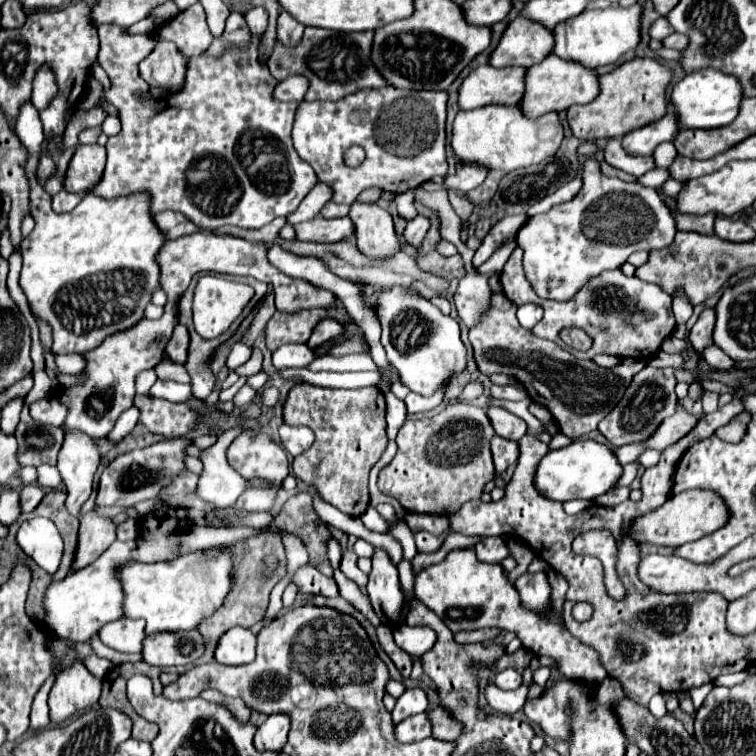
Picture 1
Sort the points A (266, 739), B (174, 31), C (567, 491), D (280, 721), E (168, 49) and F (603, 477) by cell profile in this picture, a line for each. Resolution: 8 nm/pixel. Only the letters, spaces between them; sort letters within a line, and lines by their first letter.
A D
B
C F
E

